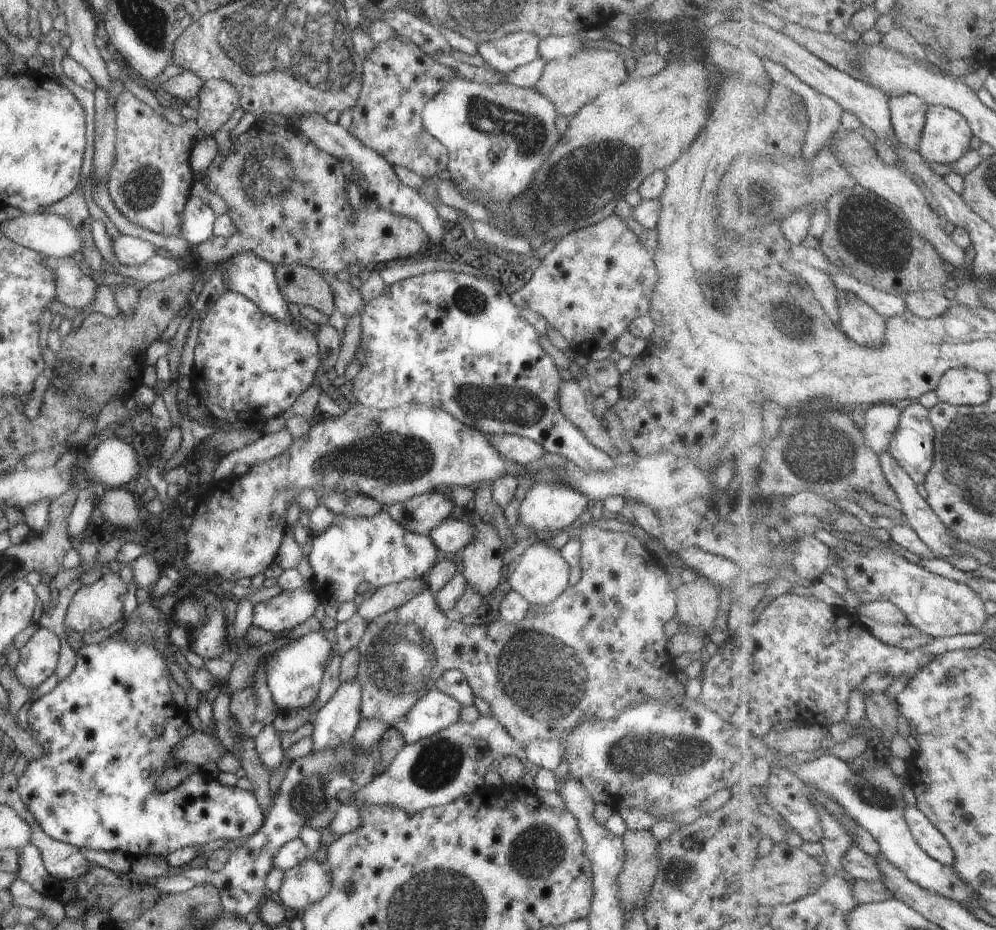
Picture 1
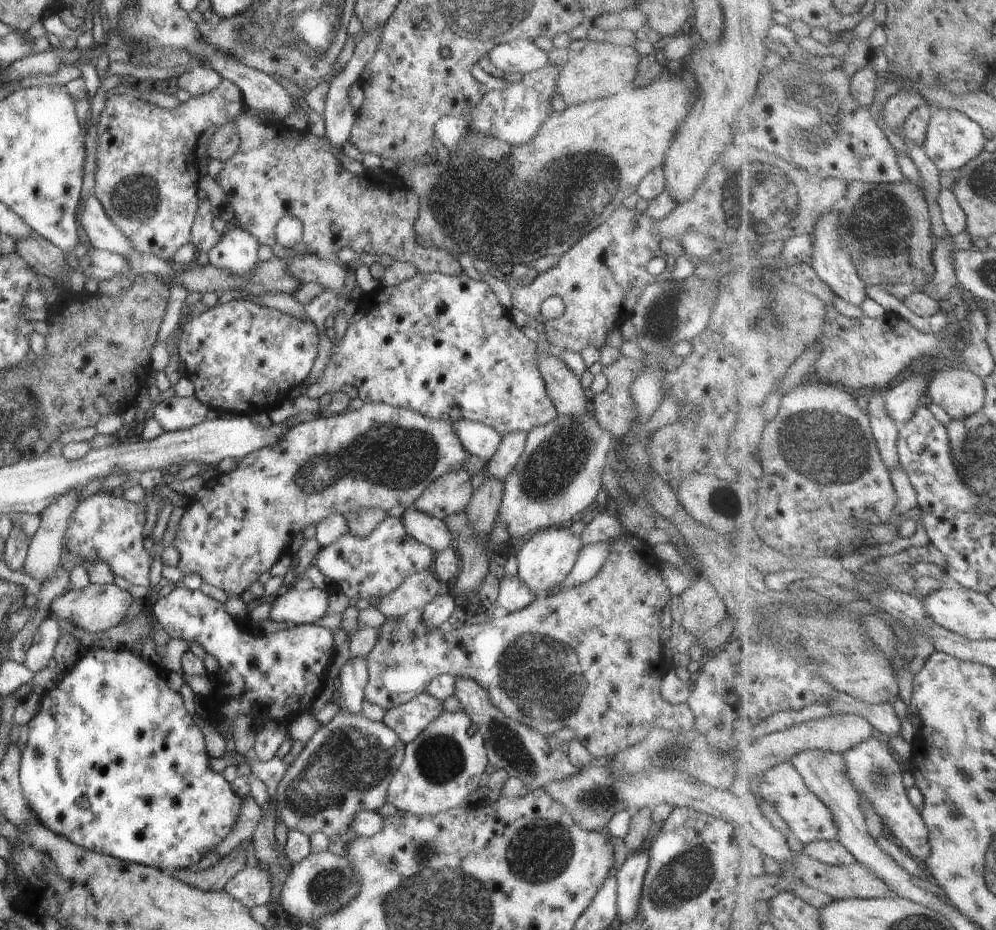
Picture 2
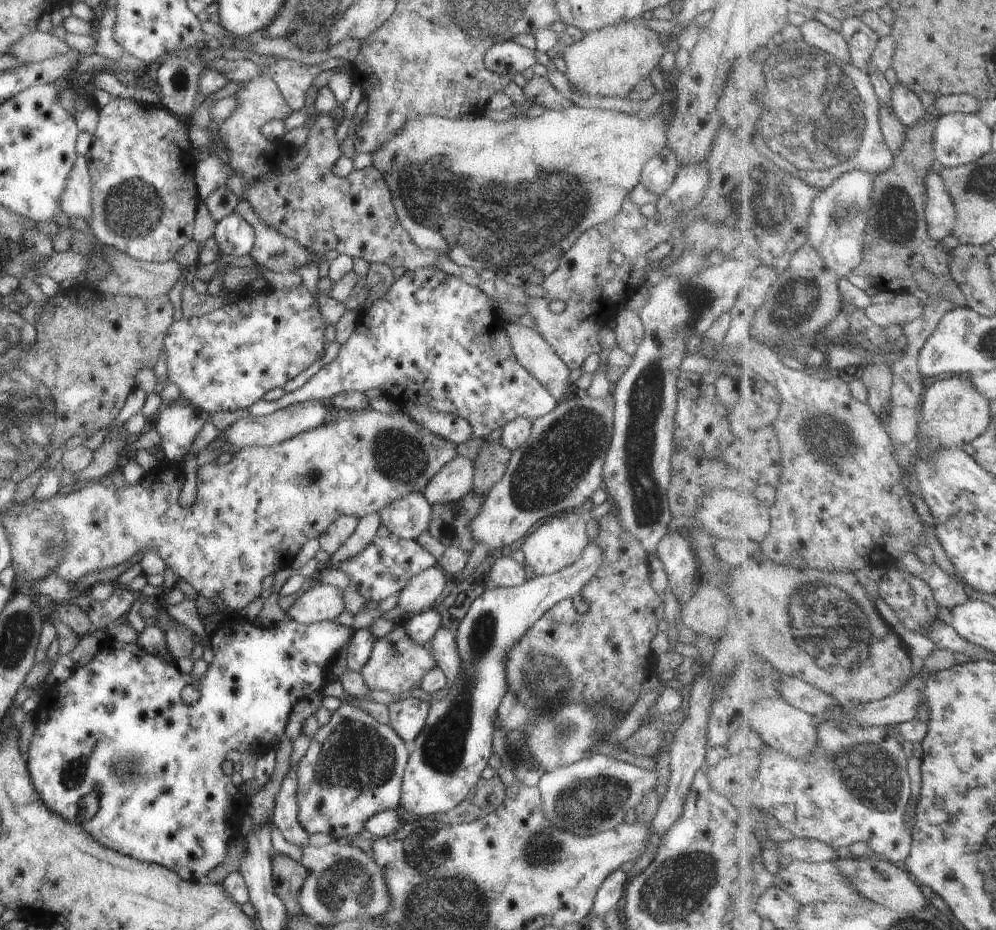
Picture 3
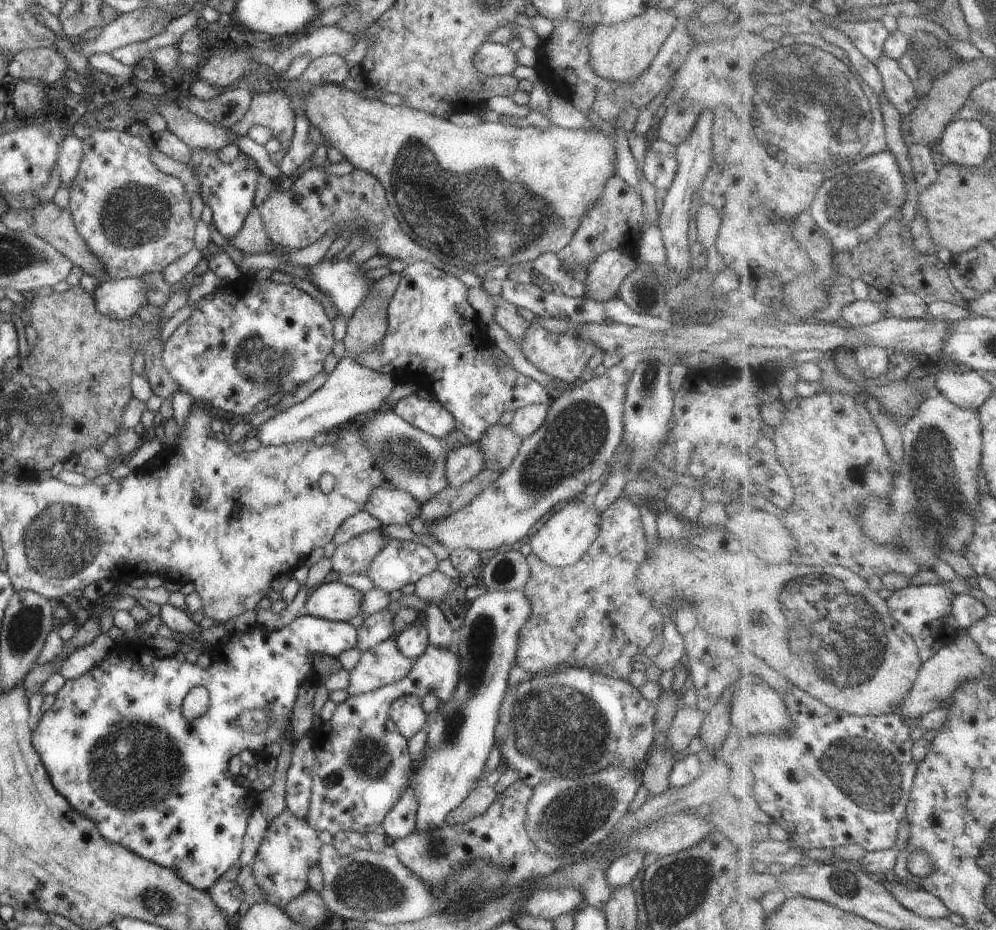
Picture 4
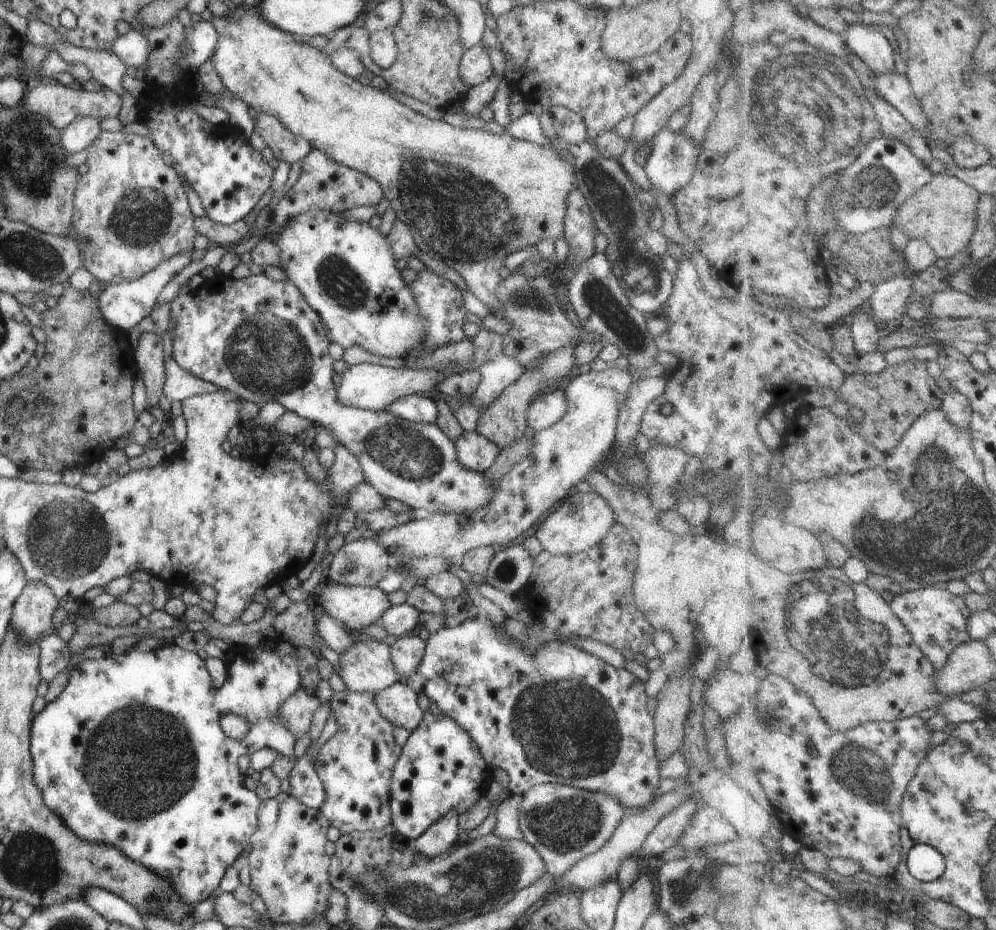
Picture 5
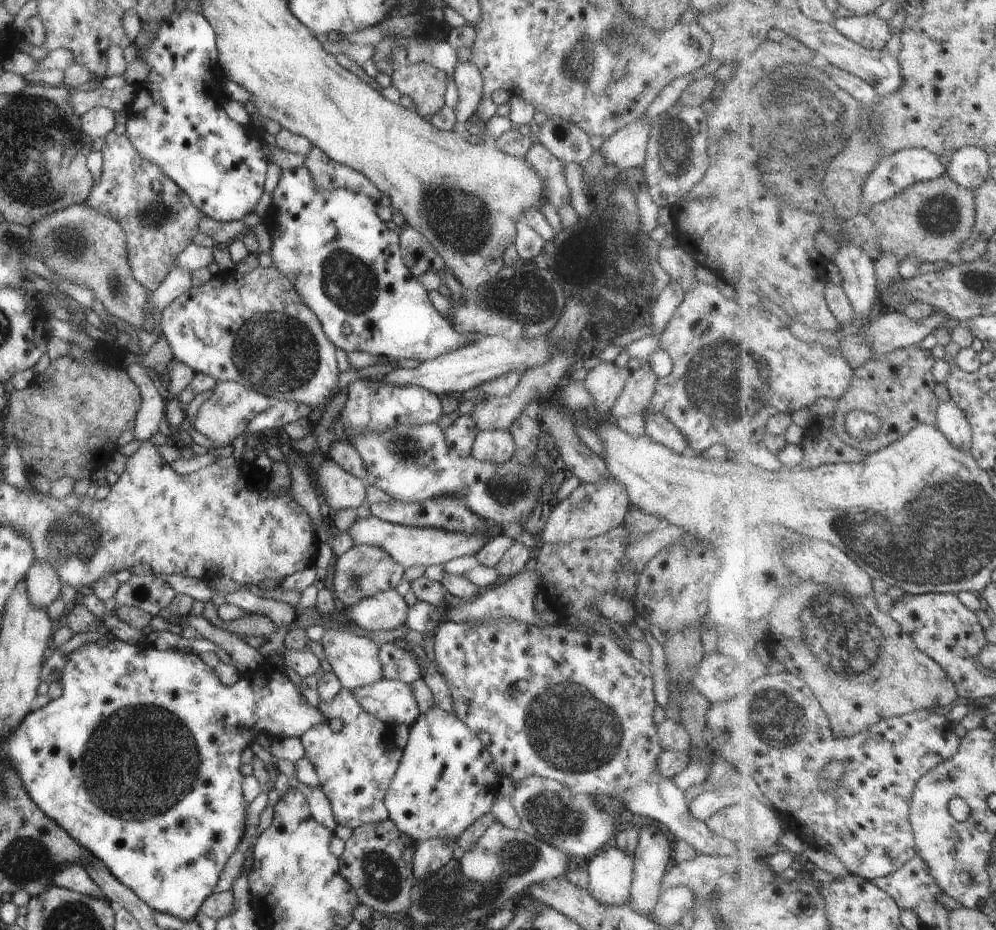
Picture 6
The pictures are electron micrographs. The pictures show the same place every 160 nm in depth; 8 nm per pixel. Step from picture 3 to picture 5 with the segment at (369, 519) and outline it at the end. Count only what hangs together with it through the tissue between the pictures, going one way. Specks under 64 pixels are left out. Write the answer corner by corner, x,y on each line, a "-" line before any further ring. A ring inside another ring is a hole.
356,539
327,558
327,579
347,586
375,587
390,570
389,552
375,539

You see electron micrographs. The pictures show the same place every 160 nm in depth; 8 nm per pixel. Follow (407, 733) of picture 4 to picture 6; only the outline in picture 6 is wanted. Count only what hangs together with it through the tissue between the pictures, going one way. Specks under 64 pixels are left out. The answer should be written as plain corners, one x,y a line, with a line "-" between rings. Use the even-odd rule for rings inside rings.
381,677
349,692
357,704
386,726
391,724
409,725
420,713
408,684

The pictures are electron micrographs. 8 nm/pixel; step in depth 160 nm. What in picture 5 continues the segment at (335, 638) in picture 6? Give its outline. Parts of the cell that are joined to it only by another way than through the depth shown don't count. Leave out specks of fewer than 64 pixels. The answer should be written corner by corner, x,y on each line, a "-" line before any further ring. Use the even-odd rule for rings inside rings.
372,638
355,639
338,654
337,674
352,693
376,693
391,683
401,680
390,657
390,645

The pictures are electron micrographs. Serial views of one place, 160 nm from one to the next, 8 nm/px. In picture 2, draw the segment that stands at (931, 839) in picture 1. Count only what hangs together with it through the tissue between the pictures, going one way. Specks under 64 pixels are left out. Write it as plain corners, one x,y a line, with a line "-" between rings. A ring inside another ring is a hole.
875,736
865,742
853,745
842,752
850,781
856,788
860,799
868,802
870,808
880,817
880,822
887,826
889,832
897,839
901,851
915,861
921,863
931,854
930,830
926,827
922,814
911,804
905,784
903,784
903,768
891,754
889,746

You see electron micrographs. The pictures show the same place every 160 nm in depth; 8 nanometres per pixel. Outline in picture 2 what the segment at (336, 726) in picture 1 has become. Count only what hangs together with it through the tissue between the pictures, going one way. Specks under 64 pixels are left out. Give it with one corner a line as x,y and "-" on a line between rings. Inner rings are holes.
366,657
347,659
338,672
339,700
334,702
337,711
359,713
363,702
363,691
367,682
368,668

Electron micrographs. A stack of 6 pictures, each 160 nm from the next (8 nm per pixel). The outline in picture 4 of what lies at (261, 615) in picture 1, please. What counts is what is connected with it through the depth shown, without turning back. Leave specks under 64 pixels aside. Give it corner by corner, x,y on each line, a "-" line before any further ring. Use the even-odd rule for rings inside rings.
333,576
310,590
307,596
301,611
305,615
347,622
351,617
361,613
359,602
363,593
341,584

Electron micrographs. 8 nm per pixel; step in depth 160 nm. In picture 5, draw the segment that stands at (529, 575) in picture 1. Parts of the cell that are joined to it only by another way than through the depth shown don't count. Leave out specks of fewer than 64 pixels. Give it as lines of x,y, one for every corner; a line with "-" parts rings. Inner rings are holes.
571,488
560,501
557,510
545,517
534,534
541,544
541,550
553,556
571,556
595,546
615,522
615,512
594,491
578,492

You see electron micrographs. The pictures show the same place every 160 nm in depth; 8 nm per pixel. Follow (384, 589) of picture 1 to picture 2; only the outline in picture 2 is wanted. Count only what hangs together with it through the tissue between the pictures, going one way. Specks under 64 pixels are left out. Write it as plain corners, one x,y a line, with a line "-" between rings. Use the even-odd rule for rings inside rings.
423,569
408,576
397,588
376,600
377,610
384,617
397,618
411,609
422,609
442,590
443,585
432,569

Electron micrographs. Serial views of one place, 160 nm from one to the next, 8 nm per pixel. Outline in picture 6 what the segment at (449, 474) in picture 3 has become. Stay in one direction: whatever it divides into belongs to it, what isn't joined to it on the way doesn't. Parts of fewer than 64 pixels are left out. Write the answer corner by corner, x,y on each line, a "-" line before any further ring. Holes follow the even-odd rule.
504,430
479,431
471,445
470,456
478,461
502,463
514,456
514,442

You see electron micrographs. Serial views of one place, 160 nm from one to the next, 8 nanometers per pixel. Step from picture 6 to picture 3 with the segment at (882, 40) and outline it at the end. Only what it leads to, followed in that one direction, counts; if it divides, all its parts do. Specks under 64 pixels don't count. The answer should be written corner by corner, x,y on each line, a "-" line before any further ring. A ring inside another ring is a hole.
898,82
892,88
892,111
906,127
910,127
926,119
928,110
923,108
917,94

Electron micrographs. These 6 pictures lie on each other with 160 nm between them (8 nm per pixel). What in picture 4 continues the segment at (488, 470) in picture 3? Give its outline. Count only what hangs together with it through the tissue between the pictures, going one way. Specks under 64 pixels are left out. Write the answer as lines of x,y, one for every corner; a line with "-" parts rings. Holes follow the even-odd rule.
499,423
489,426
477,442
483,454
483,469
502,472
509,467
521,445
521,438
511,432
510,426

